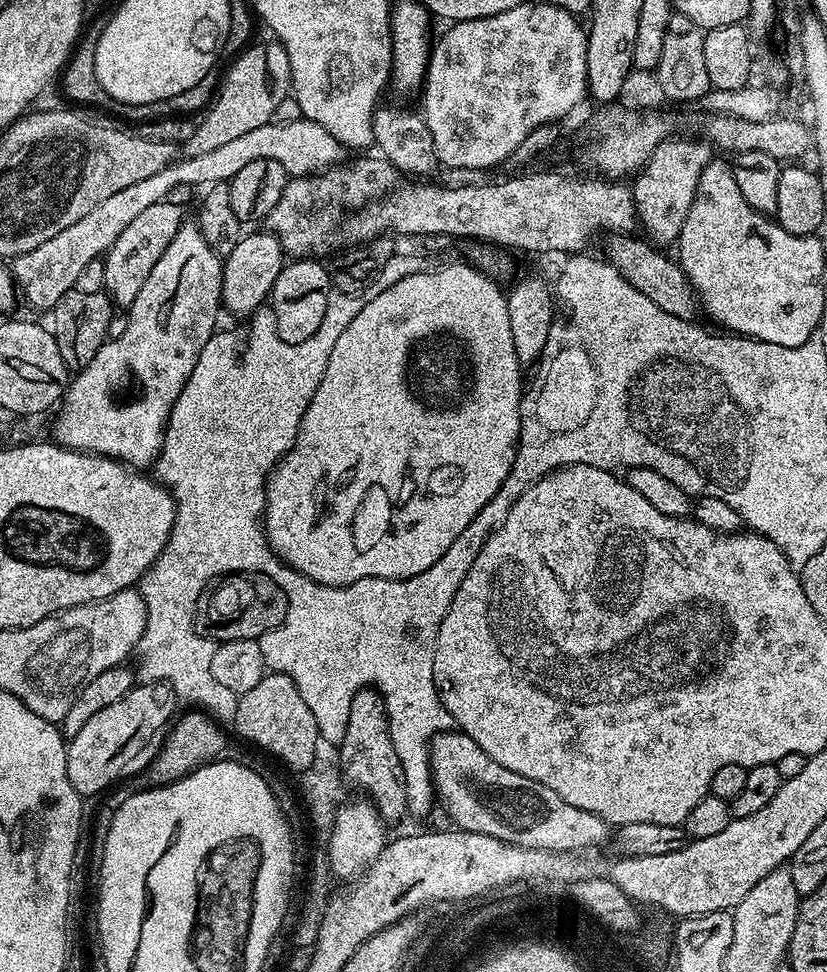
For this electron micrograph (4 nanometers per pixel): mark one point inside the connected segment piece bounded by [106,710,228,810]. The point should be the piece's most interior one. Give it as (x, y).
(196, 740)

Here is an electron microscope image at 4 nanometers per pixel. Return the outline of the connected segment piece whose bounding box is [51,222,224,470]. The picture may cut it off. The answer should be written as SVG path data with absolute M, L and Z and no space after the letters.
M185 222L178 234L174 234L174 242L166 246L162 258L158 258L154 270L150 270L150 278L142 282L142 290L138 290L134 302L126 309L127 327L123 335L105 340L88 365L71 377L55 413L51 439L61 448L88 452L91 456L109 456L137 470L151 469L160 457L170 410L178 394L182 394L182 386L186 386L198 362L198 354L202 354L202 346L206 346L212 333L217 331L216 319L222 313L223 273L222 258L200 233L199 223Z

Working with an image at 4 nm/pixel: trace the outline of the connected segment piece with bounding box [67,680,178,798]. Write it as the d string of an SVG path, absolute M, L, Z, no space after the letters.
M156 680L153 684L137 683L126 695L118 698L118 702L110 702L110 706L98 710L98 714L94 714L94 718L90 718L90 722L86 722L86 726L82 726L82 730L78 730L78 734L74 734L67 741L68 777L77 794L81 798L89 798L88 796L94 795L95 792L102 791L101 793L103 793L105 790L111 789L125 775L124 767L156 735L159 737L169 727L170 721L177 715L176 704L178 705L176 691L163 680Z

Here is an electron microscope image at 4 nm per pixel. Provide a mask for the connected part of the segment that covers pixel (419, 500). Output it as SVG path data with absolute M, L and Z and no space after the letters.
M451 262L446 270L434 274L410 274L410 278L402 278L402 282L394 282L394 286L376 292L372 294L372 297L368 296L365 299L362 310L358 310L354 322L350 322L350 326L346 326L346 330L342 330L338 342L334 342L334 350L330 350L330 362L326 362L326 374L322 374L322 382L318 382L318 390L314 390L314 398L310 398L310 402L306 406L306 414L300 419L300 432L296 435L296 443L268 474L264 485L264 533L268 535L268 545L272 547L272 553L283 564L289 564L291 568L298 570L303 576L314 582L341 588L347 584L358 582L362 578L405 580L422 574L422 570L430 570L430 566L434 566L434 562L438 562L438 558L442 558L442 554L446 554L446 550L450 550L454 538L458 538L458 534L462 534L462 530L466 530L466 526L470 526L470 522L474 522L474 514L478 514L478 510L482 510L482 506L486 506L486 502L490 502L490 498L494 498L494 494L498 494L502 482L506 482L506 474L510 474L510 466L514 466L516 446L520 443L520 401L522 399L520 372L522 372L522 366L518 362L518 354L514 354L514 337L510 331L508 297L505 289L503 287L500 289L491 275L481 272L471 263L465 263Z

